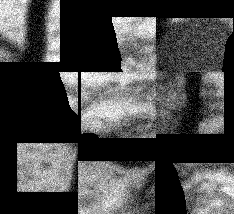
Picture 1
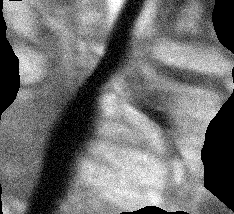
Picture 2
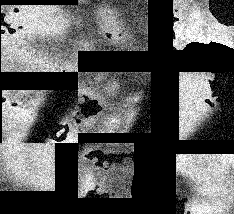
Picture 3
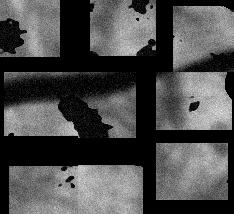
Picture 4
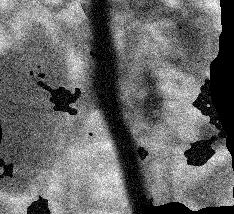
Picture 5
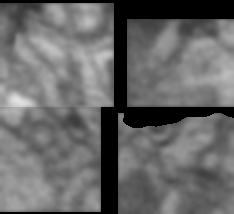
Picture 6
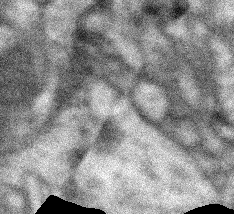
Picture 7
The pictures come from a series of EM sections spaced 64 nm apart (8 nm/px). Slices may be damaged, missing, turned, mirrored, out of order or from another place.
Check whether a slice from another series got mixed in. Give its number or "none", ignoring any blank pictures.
1

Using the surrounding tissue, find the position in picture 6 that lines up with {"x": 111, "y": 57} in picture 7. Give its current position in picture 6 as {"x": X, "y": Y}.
{"x": 232, "y": 190}

